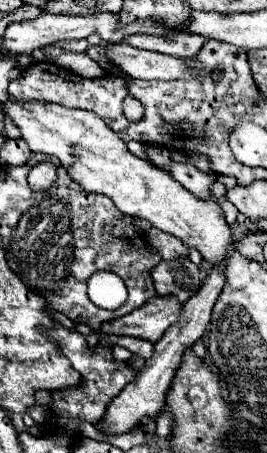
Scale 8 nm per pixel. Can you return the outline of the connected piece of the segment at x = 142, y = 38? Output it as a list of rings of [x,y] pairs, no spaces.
[[[133,34],[127,36],[125,42],[143,48],[143,50],[153,50],[153,52],[163,52],[171,56],[185,56],[185,58],[195,58],[203,44],[207,42],[207,36],[197,36],[197,34],[181,34],[181,36],[149,36],[149,34]]]

